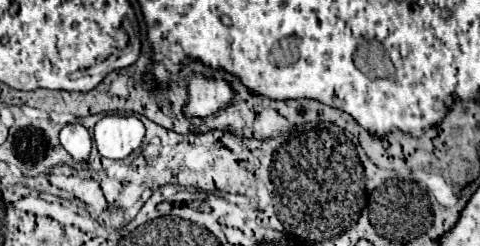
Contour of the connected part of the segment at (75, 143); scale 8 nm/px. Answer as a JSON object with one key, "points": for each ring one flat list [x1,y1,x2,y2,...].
{"points":[[68,124,60,132,60,144,66,149,66,152,76,160,84,162,90,156,90,134,82,124]]}

